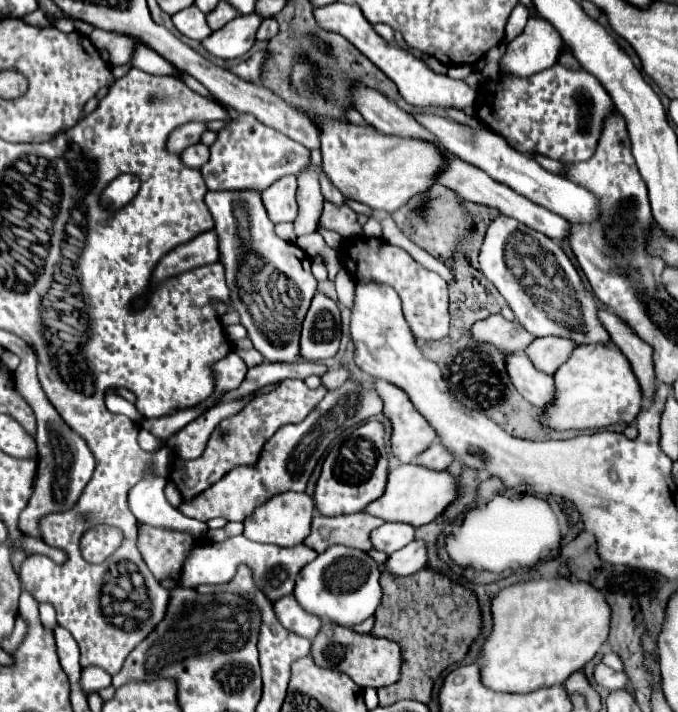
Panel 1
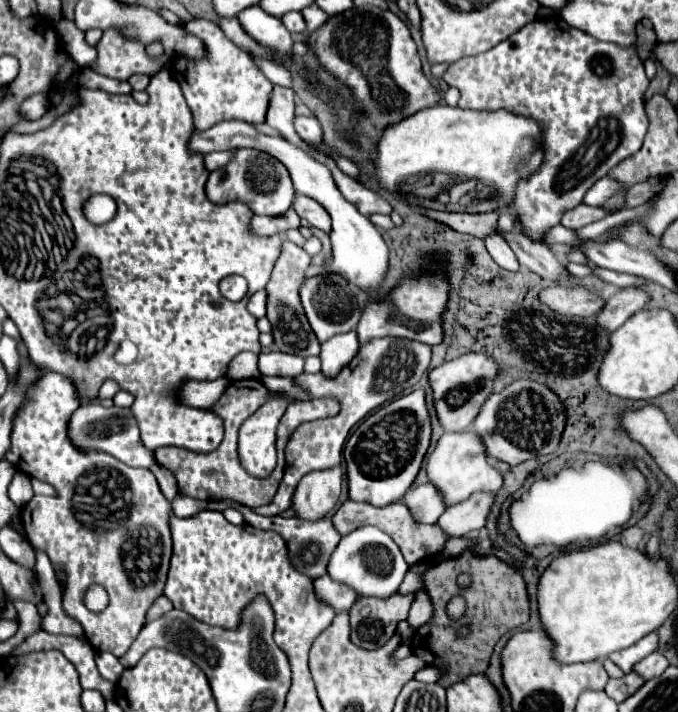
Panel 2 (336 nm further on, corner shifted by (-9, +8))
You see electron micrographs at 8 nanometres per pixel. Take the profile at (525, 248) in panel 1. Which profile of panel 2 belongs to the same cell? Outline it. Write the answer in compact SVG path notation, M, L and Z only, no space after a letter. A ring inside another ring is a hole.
M552 13L548 17L544 17L542 21L536 19L528 25L524 25L524 29L520 29L520 33L514 33L508 41L502 41L500 45L496 45L496 49L490 49L488 53L480 53L476 57L464 57L456 63L452 63L446 73L442 75L442 79L450 85L450 87L456 87L460 91L460 101L458 101L458 107L462 109L508 109L512 113L518 113L518 115L524 115L524 117L532 117L532 119L538 119L542 129L544 129L544 151L546 151L546 159L544 159L544 165L540 167L538 173L534 173L528 181L522 181L518 185L518 191L516 191L516 199L514 203L508 207L508 211L516 213L520 217L520 225L526 229L526 235L532 237L532 239L538 239L542 241L542 235L552 227L552 225L558 225L562 215L568 211L568 209L574 209L576 205L582 203L582 197L584 193L602 177L608 175L608 171L618 165L622 159L630 157L632 153L636 153L642 145L642 139L644 139L644 133L648 129L648 117L644 113L644 93L648 89L648 79L644 75L644 63L642 59L638 57L636 53L636 47L620 47L620 45L612 45L612 43L602 43L598 41L596 37L588 35L586 31L582 29L574 29L570 27L562 17L560 13Z

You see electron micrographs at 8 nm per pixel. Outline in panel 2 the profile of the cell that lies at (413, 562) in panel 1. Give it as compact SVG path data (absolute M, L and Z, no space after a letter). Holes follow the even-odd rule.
M472 493L466 501L460 501L444 511L438 519L438 525L450 537L462 537L474 529L482 529L490 515L490 509L496 501L496 493Z

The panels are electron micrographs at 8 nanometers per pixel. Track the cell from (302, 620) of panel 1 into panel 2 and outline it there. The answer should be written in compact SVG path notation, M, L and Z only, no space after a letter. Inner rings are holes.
M330 575L318 577L314 581L314 589L322 601L328 601L328 605L332 605L336 609L336 613L348 611L354 605L354 601L360 597L354 589L350 589L344 583L334 581Z

